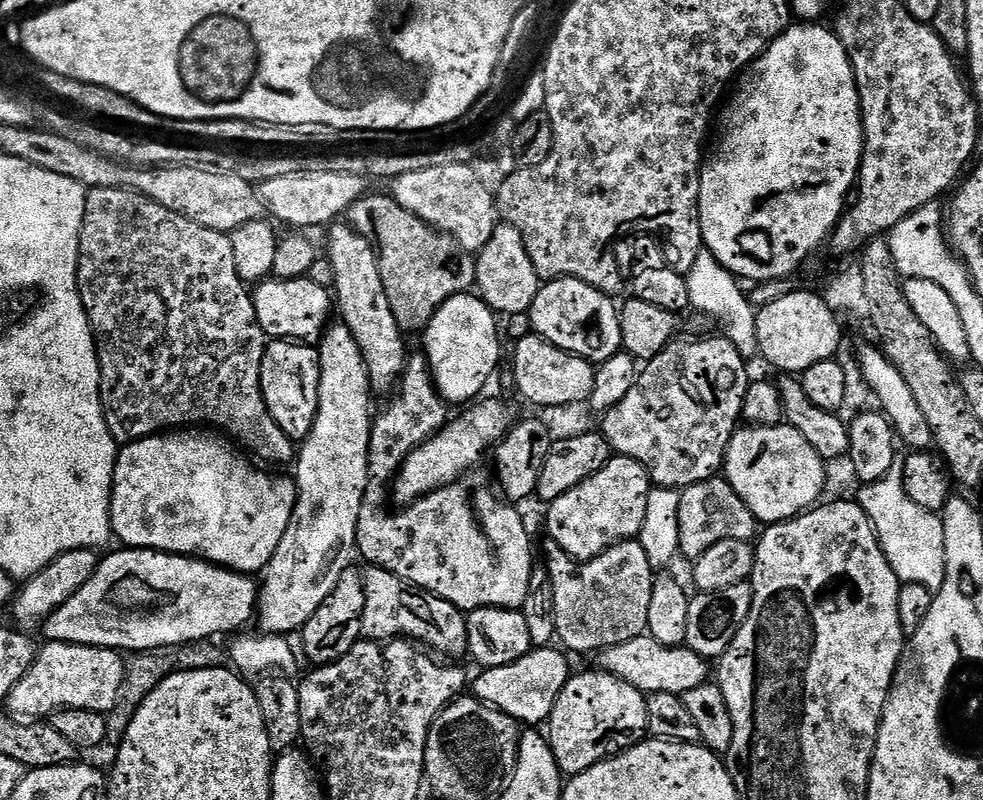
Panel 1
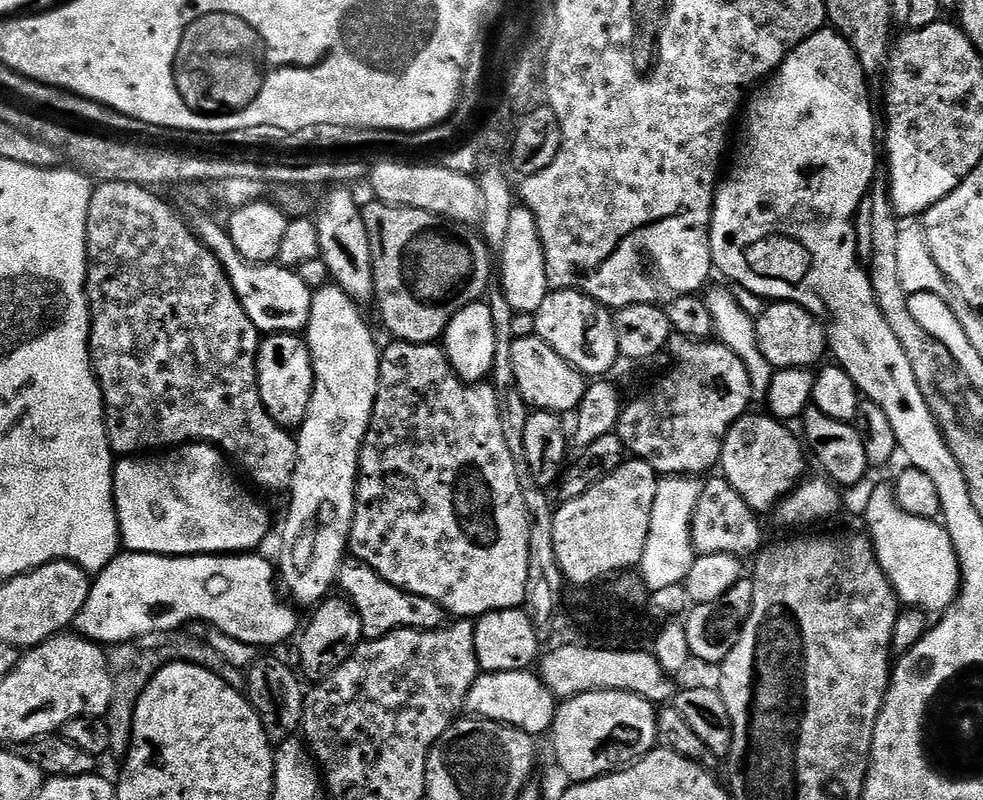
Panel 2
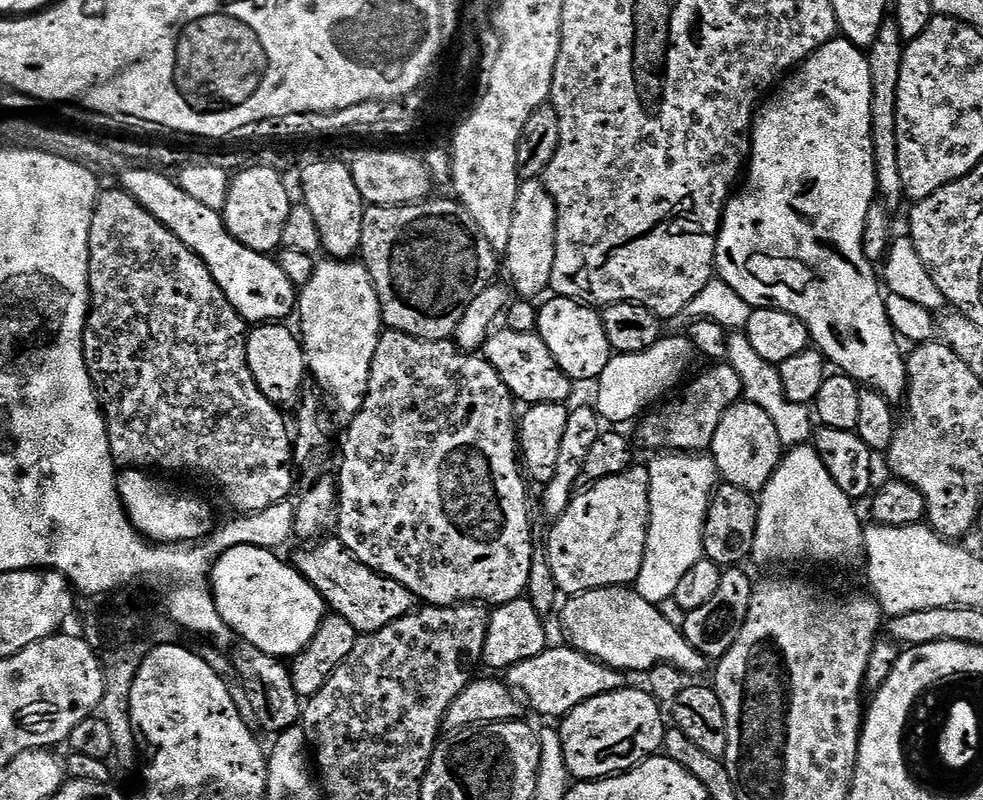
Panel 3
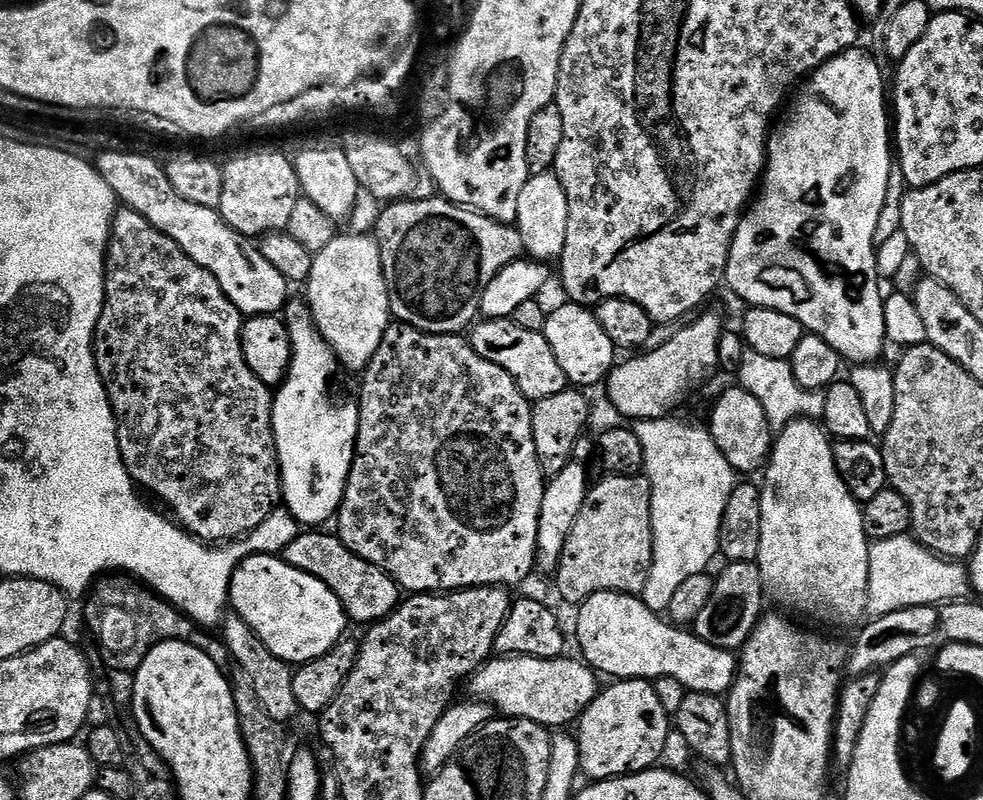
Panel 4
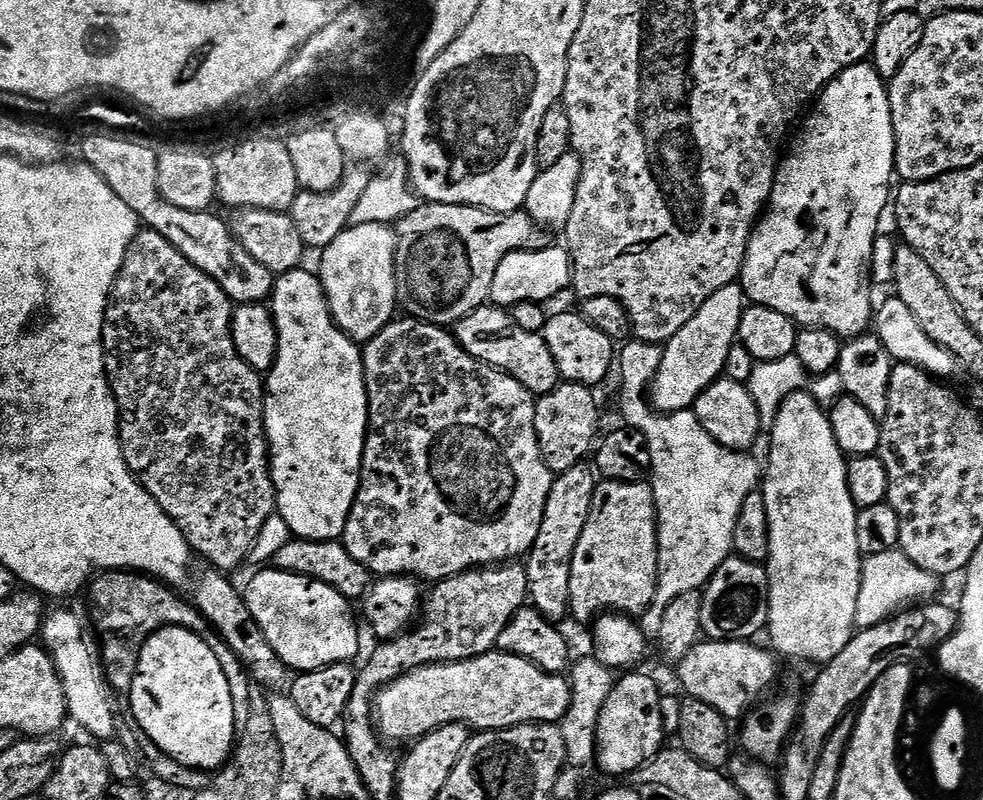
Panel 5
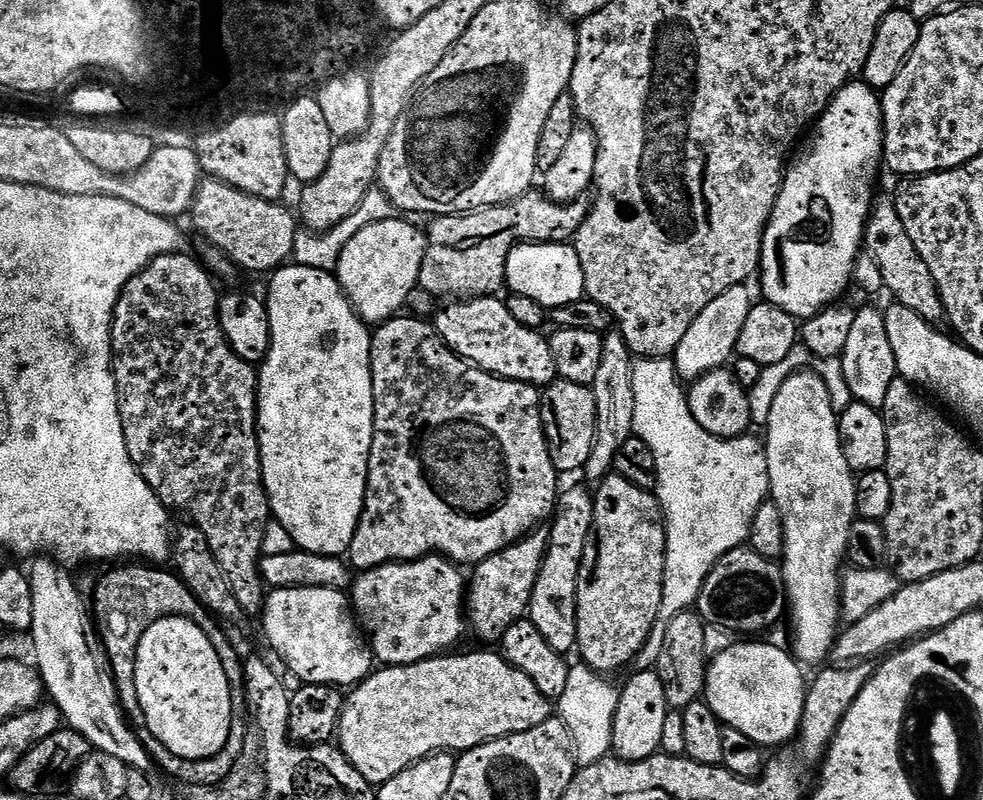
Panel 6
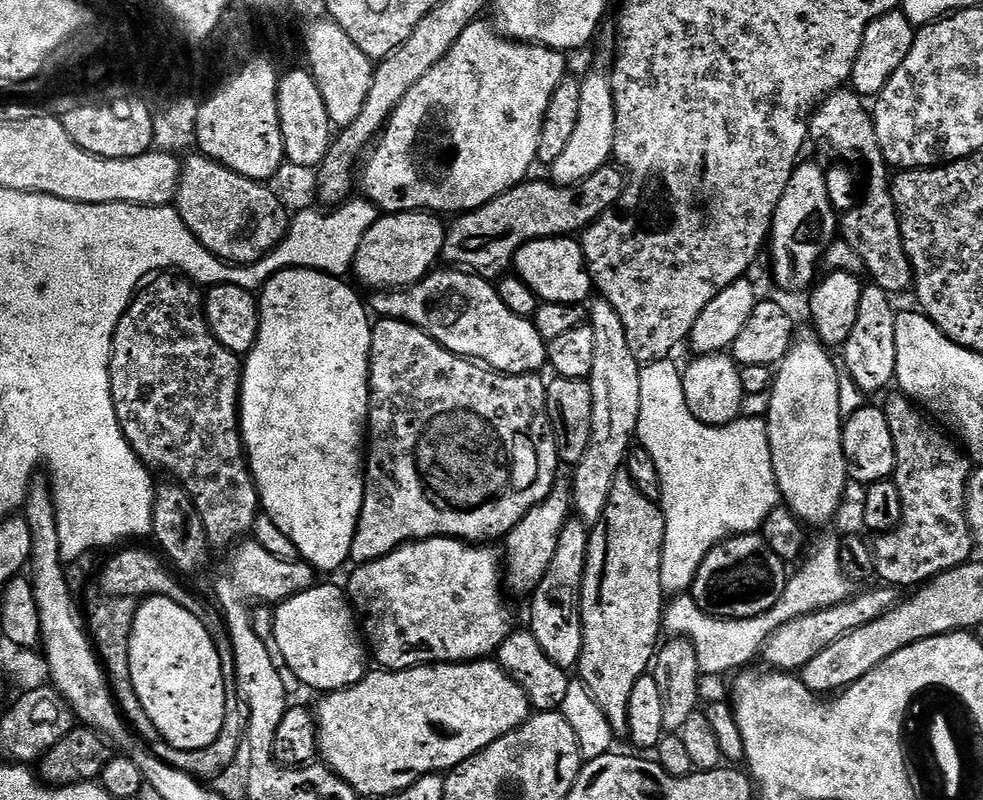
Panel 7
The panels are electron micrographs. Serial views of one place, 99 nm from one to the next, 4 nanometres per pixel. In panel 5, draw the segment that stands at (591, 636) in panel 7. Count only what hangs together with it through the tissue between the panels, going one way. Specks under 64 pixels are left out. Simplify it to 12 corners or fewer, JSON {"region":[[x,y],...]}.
{"region":[[604,480],[570,562],[570,616],[640,618],[660,580],[648,482]]}

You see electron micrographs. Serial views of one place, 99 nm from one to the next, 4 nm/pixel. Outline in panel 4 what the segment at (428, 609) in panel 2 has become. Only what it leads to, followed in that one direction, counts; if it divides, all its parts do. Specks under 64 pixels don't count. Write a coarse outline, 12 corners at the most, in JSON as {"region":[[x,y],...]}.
{"region":[[304,530],[282,558],[330,586],[349,621],[371,626],[402,589],[339,535]]}

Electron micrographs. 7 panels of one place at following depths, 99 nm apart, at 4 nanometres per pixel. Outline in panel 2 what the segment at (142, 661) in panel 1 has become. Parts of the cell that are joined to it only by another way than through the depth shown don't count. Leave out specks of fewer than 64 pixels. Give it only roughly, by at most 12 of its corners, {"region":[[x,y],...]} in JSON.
{"region":[[188,630],[146,634],[107,649],[110,753],[128,755],[134,714],[158,670],[202,666],[247,693],[230,666]]}

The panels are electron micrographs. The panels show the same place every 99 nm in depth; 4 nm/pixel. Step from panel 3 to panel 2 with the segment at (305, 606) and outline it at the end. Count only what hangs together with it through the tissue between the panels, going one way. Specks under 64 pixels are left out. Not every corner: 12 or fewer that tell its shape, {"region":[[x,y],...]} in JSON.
{"region":[[118,554],[75,631],[101,646],[191,620],[297,635],[260,554]]}

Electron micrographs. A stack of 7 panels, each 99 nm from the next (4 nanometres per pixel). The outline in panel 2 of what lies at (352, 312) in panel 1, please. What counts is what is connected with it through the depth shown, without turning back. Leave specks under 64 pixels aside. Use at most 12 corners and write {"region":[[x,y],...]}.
{"region":[[336,186],[315,217],[335,287],[376,295],[370,234],[353,189]]}

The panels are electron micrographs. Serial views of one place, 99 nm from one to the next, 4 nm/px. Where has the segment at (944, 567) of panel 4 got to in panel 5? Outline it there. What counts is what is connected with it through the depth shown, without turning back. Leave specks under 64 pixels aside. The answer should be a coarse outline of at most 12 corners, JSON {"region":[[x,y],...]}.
{"region":[[902,551],[865,556],[857,629],[935,597]]}

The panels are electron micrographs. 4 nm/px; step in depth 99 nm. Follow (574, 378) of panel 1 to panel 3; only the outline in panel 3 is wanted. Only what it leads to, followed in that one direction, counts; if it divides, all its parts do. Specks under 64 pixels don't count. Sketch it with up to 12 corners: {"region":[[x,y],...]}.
{"region":[[536,332],[482,349],[521,405],[563,404],[574,381]]}

